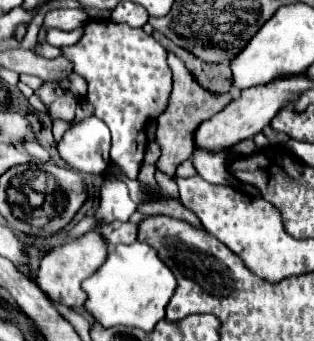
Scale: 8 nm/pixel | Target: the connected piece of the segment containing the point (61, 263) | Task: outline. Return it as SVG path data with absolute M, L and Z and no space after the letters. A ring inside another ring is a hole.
M90 231L74 241L68 241L60 247L54 247L50 253L46 253L40 259L40 267L36 273L36 285L48 295L50 301L66 305L74 311L80 311L84 305L84 291L80 289L80 283L90 277L106 257L106 241L100 237L98 231Z

